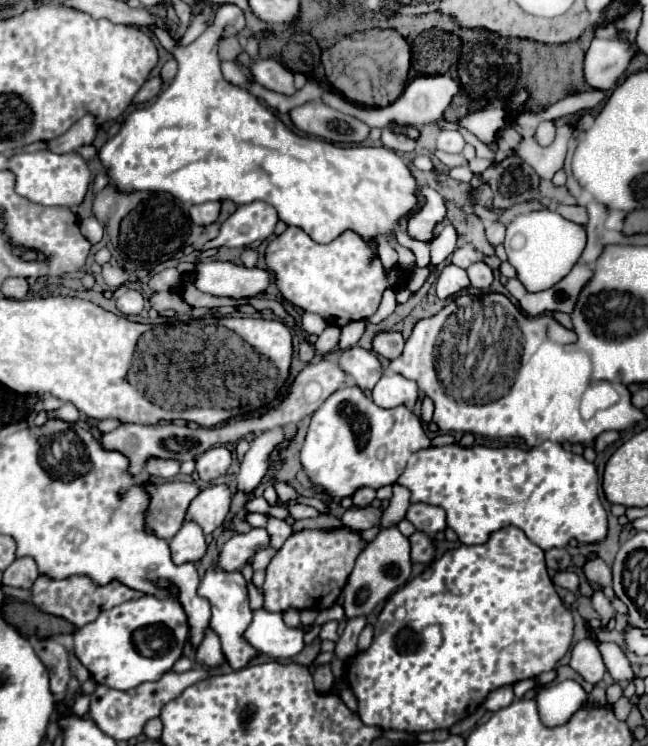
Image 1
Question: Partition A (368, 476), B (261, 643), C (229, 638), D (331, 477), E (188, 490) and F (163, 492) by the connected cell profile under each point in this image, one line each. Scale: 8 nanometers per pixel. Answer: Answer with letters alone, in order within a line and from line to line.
A D
B
C
E F

